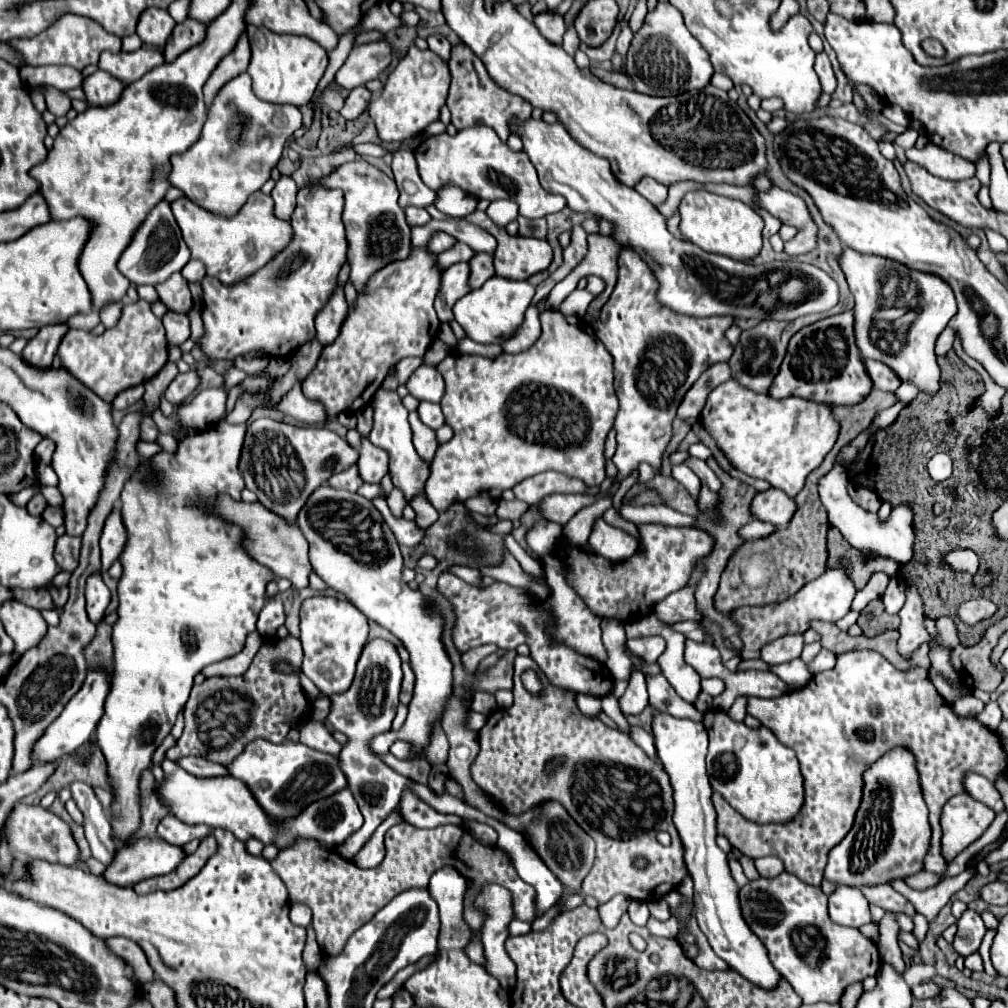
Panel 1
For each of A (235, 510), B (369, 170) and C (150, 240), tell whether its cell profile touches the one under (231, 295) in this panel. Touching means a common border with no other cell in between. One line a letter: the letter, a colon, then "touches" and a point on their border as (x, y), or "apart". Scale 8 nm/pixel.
A: apart
B: touches (341, 214)
C: apart

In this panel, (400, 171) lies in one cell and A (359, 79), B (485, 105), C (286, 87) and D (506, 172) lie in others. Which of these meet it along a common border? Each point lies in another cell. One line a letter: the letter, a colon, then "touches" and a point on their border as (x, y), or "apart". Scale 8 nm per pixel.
A: apart
B: apart
C: apart
D: touches (419, 174)

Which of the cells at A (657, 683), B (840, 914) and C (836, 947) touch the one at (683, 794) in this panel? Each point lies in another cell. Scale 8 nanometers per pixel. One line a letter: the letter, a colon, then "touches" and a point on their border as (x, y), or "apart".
A: touches (680, 717)
B: apart
C: touches (759, 939)

